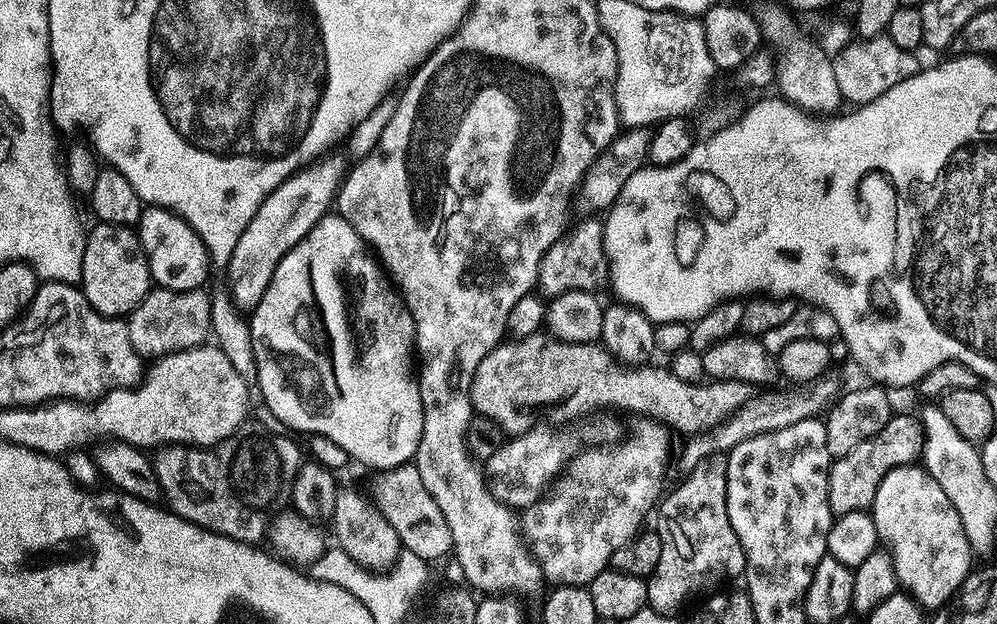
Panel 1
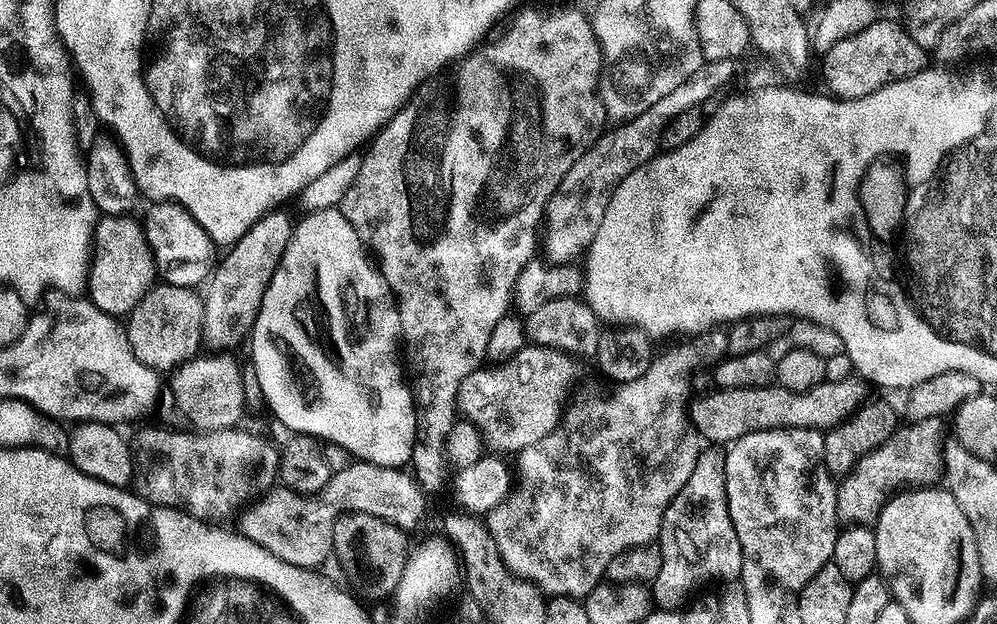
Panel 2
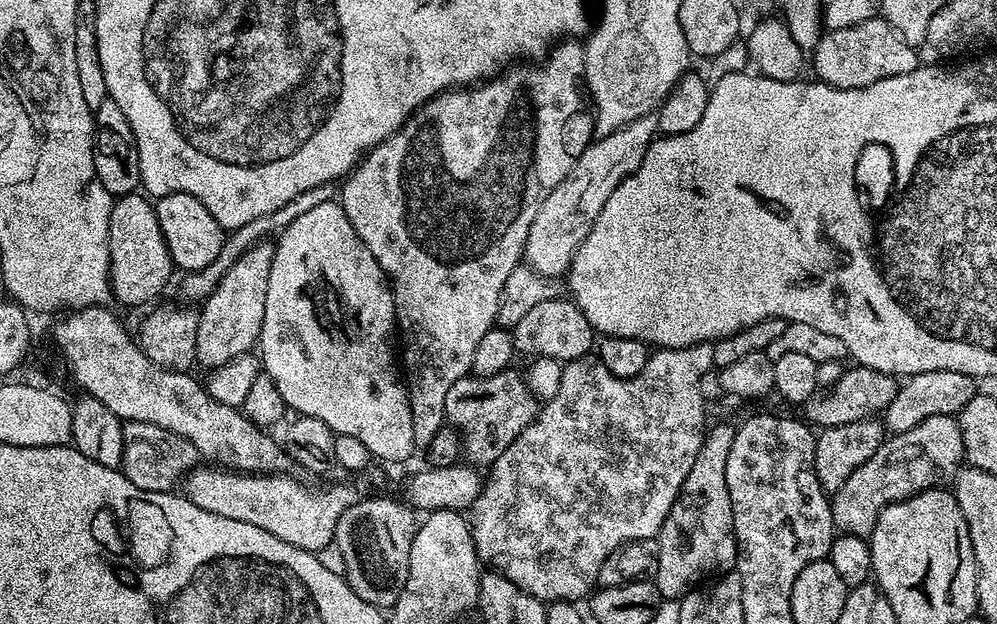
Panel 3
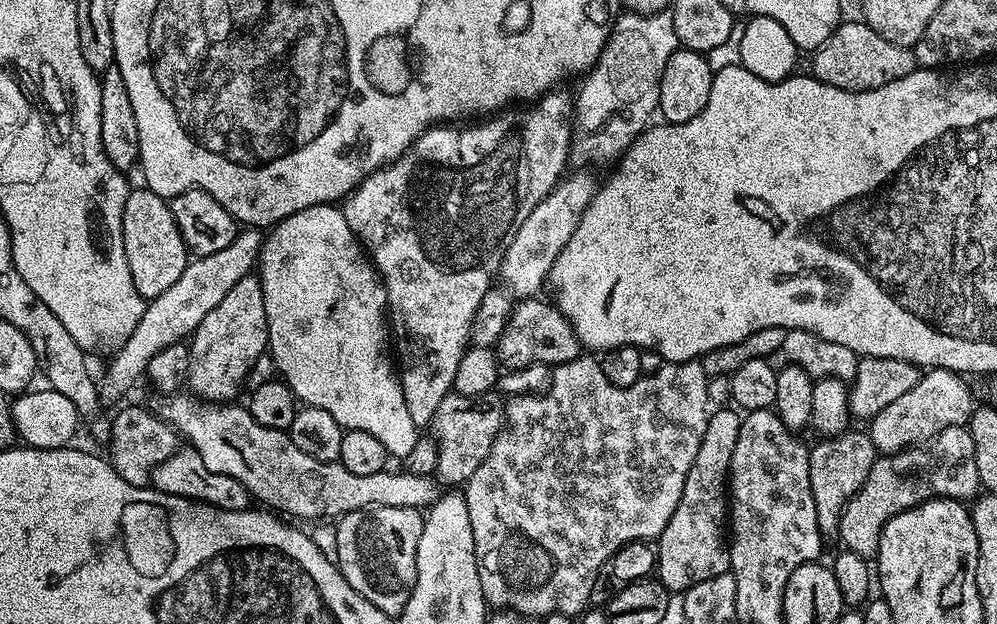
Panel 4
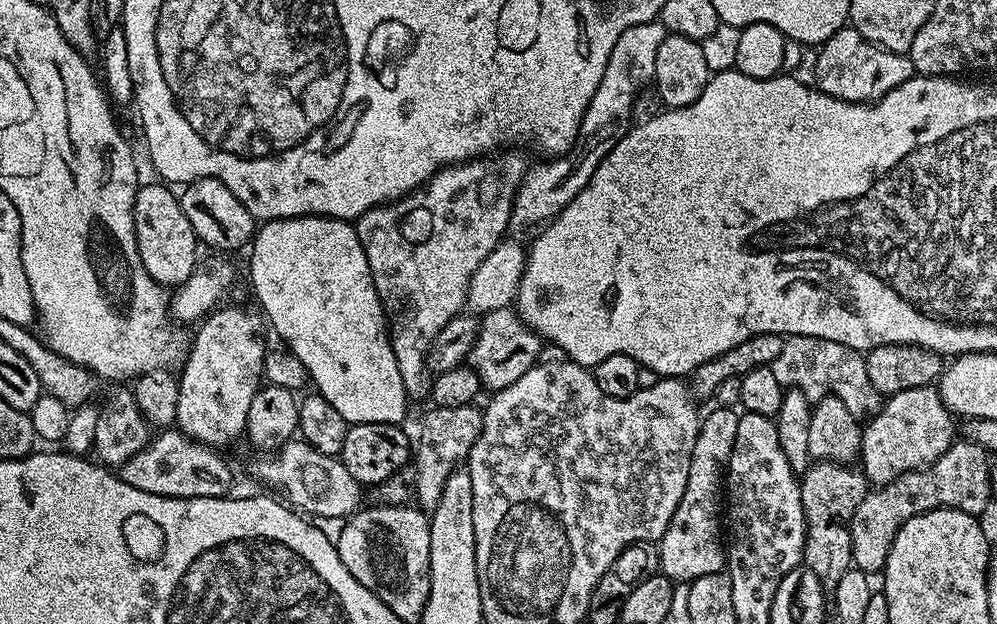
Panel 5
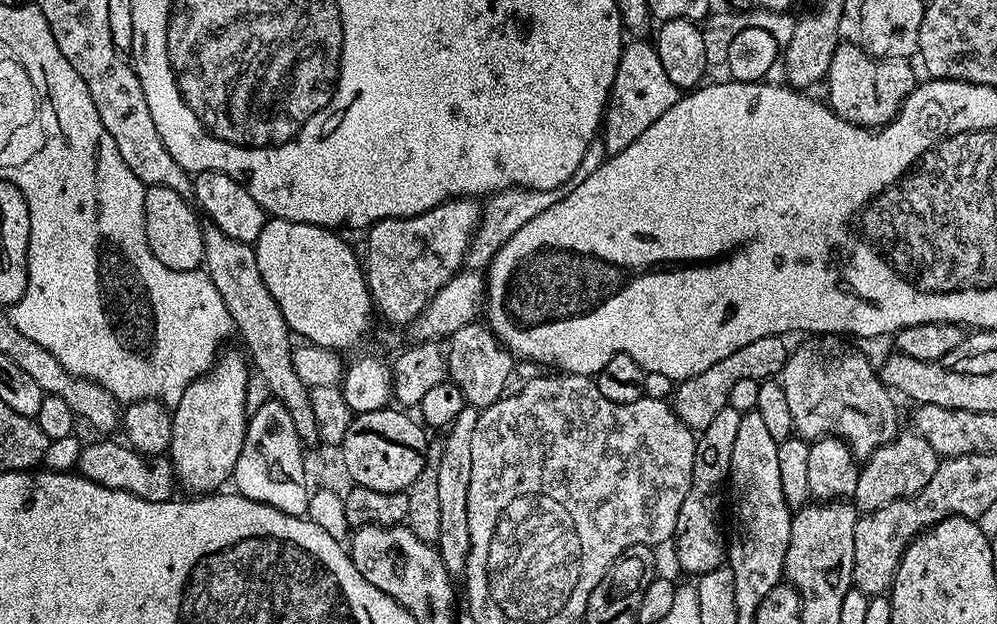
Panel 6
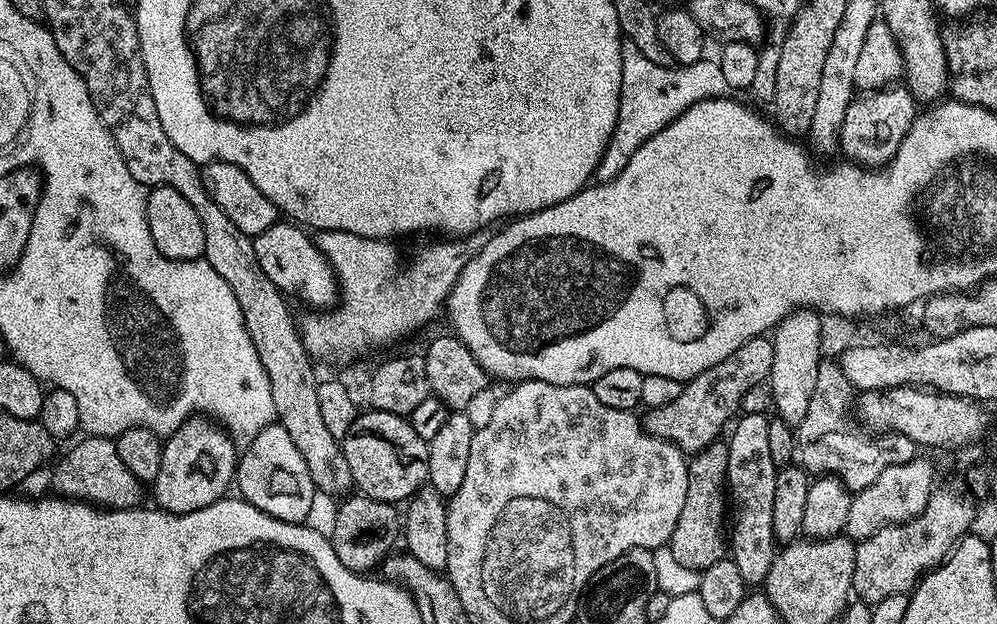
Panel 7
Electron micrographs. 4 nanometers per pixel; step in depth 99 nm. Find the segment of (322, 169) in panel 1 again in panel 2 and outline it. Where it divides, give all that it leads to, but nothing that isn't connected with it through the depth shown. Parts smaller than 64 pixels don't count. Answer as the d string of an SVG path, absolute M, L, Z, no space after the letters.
M273 210L256 220L236 244L227 249L228 252L219 257L214 271L203 289L204 297L204 344L212 350L232 350L235 344L249 339L254 322L258 318L258 310L262 306L262 298L266 298L266 290L274 278L274 270L278 270L282 254L292 241L294 220L284 210Z

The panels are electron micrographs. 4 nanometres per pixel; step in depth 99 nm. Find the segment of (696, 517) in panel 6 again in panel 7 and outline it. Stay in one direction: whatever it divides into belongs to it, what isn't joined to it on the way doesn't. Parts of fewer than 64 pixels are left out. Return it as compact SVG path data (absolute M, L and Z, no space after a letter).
M724 442L709 444L688 460L686 506L678 514L670 545L674 558L690 570L703 572L726 556L726 526L724 530L724 500L726 502L728 446Z

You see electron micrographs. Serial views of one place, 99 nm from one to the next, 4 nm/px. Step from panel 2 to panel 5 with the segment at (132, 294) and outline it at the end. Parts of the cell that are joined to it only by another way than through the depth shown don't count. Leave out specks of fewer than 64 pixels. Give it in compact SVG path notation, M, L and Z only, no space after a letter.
M141 183L136 190L132 211L136 245L146 274L150 274L154 282L172 290L184 284L198 265L198 241L194 234L194 226L190 226L186 214L182 214L179 195L167 183L155 183Z

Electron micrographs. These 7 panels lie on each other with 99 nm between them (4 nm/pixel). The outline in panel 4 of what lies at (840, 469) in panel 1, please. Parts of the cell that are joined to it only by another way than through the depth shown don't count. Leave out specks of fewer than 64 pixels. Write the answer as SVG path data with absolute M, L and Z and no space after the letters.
M950 426L919 446L903 448L901 452L877 455L866 482L844 504L840 515L838 540L849 552L865 558L875 557L880 549L884 524L906 509L928 500L950 499L967 501L981 491L978 466L974 462L974 438L967 427Z

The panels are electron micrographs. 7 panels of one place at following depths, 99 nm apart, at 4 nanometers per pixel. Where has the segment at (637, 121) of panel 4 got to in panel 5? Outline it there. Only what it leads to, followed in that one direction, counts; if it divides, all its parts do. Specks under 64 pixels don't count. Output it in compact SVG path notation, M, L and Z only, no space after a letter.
M656 20L622 30L622 38L618 38L618 42L614 42L614 50L610 50L610 62L606 62L602 82L598 82L598 90L594 90L594 98L590 98L590 106L580 123L580 135L571 150L549 159L549 164L531 167L524 176L524 183L516 191L516 201L512 203L513 229L523 224L543 225L551 221L588 185L602 158L614 150L633 123L632 107L636 104L636 91L643 84L653 83L654 58L658 58L658 46L662 46L665 35L664 25Z

